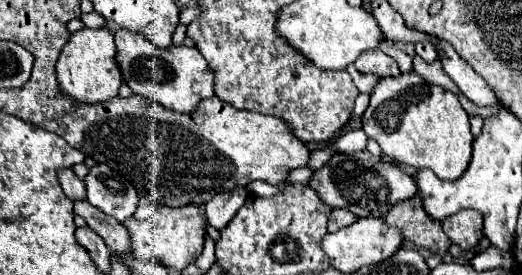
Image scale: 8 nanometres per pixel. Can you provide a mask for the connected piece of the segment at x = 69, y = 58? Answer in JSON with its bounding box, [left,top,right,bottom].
[56,27,122,105]

